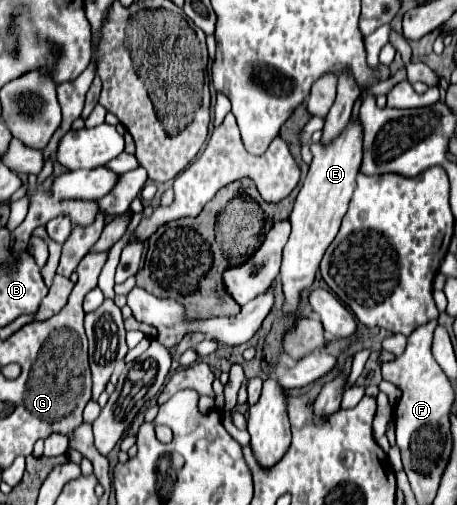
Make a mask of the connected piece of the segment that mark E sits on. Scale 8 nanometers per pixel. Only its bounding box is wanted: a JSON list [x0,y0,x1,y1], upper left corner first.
[280,123,362,319]

